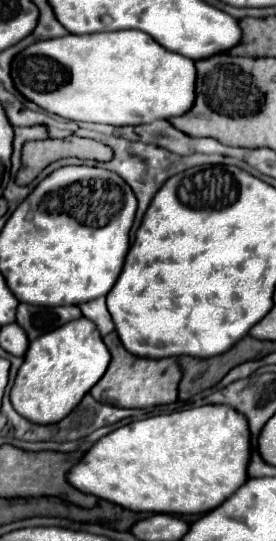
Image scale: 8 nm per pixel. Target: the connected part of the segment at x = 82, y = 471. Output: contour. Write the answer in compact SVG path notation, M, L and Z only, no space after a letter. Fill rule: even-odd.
M210 404L138 420L106 434L70 470L68 480L82 492L94 494L134 512L204 514L228 500L228 496L232 496L232 492L236 492L236 488L248 480L250 456L252 444L248 434L248 420L244 420L244 416L240 416L240 412L234 408L224 404Z

